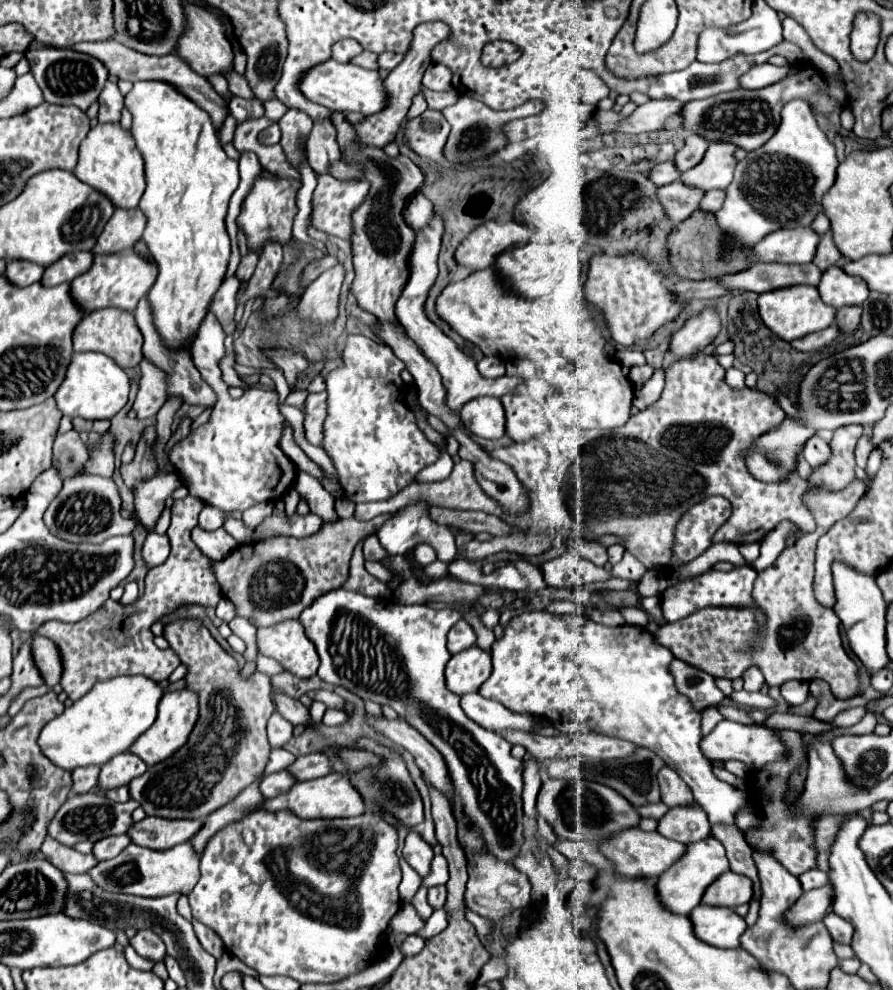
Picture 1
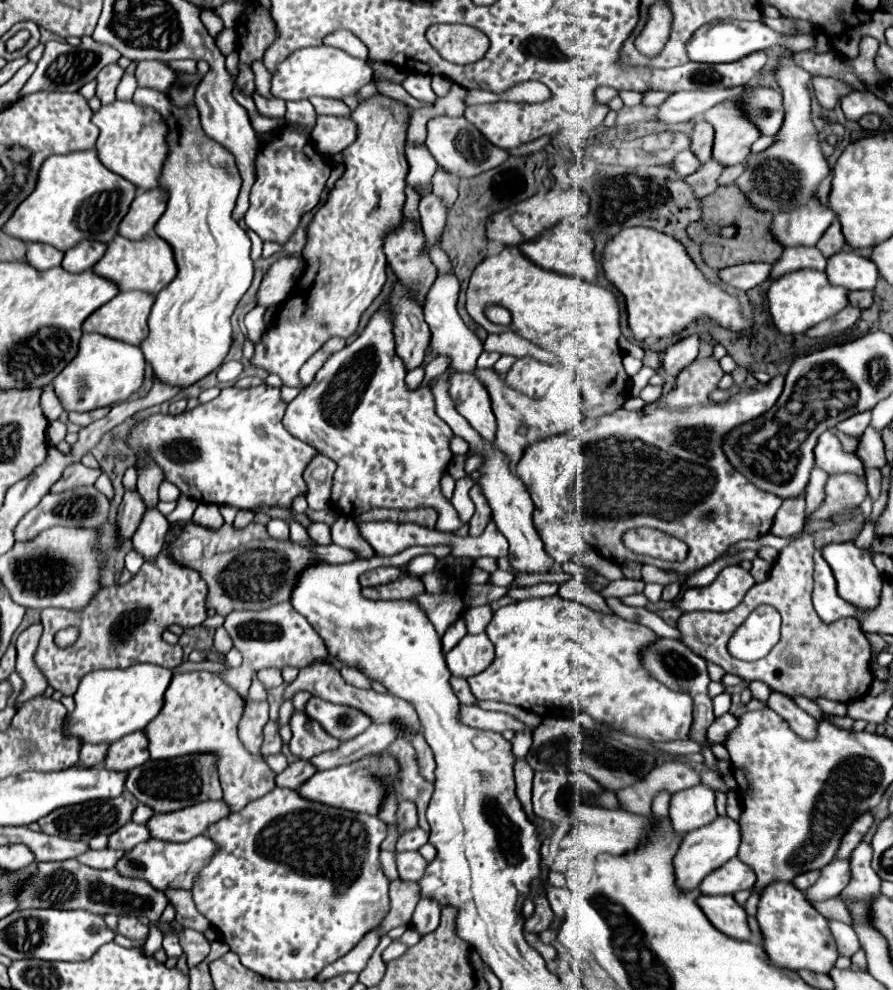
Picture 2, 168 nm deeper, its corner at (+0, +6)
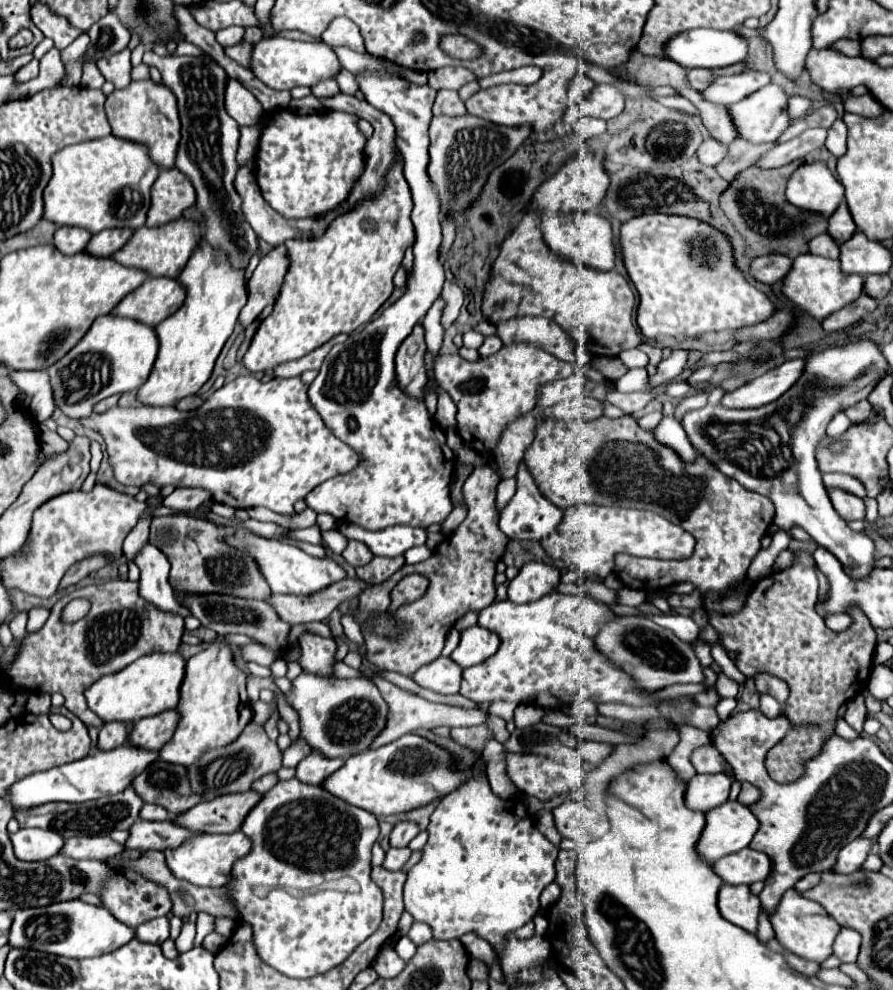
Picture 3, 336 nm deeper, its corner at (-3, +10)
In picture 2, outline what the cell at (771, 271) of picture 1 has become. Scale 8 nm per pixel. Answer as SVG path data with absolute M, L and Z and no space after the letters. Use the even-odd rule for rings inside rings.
M788 247L784 249L782 257L772 265L770 279L778 279L786 273L798 271L798 269L826 269L826 259L816 247Z

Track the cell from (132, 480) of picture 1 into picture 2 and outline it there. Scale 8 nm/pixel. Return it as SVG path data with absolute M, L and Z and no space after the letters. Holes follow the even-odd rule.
M126 489L124 501L118 509L118 527L120 527L122 539L128 539L134 535L144 511L146 511L146 505L144 505L144 499L140 499L140 493L136 489Z

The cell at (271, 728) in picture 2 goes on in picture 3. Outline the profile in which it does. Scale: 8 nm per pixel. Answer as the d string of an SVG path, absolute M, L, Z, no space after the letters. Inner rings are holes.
M247 723L247 727L243 729L243 733L225 747L215 747L215 749L207 749L195 763L191 763L187 767L187 777L191 783L191 791L199 793L203 791L203 801L211 801L219 795L227 795L227 793L239 793L239 791L249 791L253 781L261 779L267 773L275 773L281 767L281 751L277 747L275 741L271 741L265 733L263 727L259 727L257 723ZM217 761L215 771L207 777L207 765Z

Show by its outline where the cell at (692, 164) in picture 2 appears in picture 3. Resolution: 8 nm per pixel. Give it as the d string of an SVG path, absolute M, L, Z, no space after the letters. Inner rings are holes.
M705 139L705 143L699 147L697 157L701 159L701 163L705 165L717 165L727 157L727 145L715 141L715 139Z

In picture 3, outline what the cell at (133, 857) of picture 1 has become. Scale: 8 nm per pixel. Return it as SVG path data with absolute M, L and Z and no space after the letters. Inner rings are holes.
M235 831L231 835L203 835L191 839L183 843L179 849L167 849L165 857L175 877L183 877L199 887L221 887L227 885L227 881L231 881L233 863L245 857L249 851L251 851L251 839L245 833Z

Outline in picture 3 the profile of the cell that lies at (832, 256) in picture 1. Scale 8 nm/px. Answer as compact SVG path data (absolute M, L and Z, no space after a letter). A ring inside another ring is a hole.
M843 201L837 211L829 217L829 231L831 231L831 237L835 237L835 241L839 243L845 243L853 233L855 233L857 225L849 213L849 207L847 203Z

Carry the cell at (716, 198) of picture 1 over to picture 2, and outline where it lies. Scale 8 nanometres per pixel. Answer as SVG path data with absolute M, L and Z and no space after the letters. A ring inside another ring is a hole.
M744 163L742 165L736 165L736 167L726 167L724 171L722 171L722 175L720 175L720 183L718 185L730 185L740 173L744 171Z

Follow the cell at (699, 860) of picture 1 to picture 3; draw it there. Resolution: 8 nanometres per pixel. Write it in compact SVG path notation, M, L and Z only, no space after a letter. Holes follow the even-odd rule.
M727 801L707 811L705 817L707 825L697 849L709 863L747 847L759 829L757 817L739 801Z

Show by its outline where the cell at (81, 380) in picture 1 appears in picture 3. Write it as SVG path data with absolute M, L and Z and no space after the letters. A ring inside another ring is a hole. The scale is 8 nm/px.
M115 315L97 317L89 333L73 349L65 357L55 361L51 367L47 367L55 405L67 417L73 419L89 417L93 407L101 399L139 389L139 385L143 385L143 381L149 377L153 369L157 351L159 351L159 339L155 327L127 317L115 317Z

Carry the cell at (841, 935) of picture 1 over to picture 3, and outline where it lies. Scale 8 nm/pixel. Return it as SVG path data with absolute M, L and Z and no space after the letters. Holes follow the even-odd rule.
M843 927L833 943L833 955L841 961L841 963L855 963L857 955L859 955L859 933L853 933L853 929Z

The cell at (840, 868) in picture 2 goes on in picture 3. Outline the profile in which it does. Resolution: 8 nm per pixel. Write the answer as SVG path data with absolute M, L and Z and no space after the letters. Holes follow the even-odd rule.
M857 837L855 841L851 841L849 845L845 845L839 853L839 861L835 863L835 867L831 871L835 873L853 873L855 869L859 869L865 861L865 857L871 851L871 845L875 841L873 839L865 839L865 837Z

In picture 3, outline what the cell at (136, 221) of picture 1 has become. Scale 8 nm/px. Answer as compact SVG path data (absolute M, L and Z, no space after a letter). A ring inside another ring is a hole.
M161 169L151 189L151 209L147 213L147 227L157 227L179 219L183 211L195 205L195 189L187 175L179 169Z

